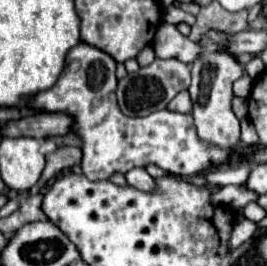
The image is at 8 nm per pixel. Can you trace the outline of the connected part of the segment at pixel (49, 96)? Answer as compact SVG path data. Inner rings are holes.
M79 43L75 45L65 59L65 67L51 89L39 91L31 97L25 97L19 103L19 109L41 109L49 113L65 113L73 119L71 129L83 141L83 161L81 169L83 175L91 181L105 181L111 179L113 173L127 173L135 167L157 165L165 171L175 175L203 175L203 169L215 165L217 169L209 175L203 175L215 185L231 185L231 183L245 183L251 165L243 163L227 163L231 153L247 153L249 145L237 145L233 149L217 149L201 143L197 133L193 131L193 119L187 115L163 109L155 111L145 118L129 117L121 113L116 98L118 79L116 77L117 63L105 51Z

